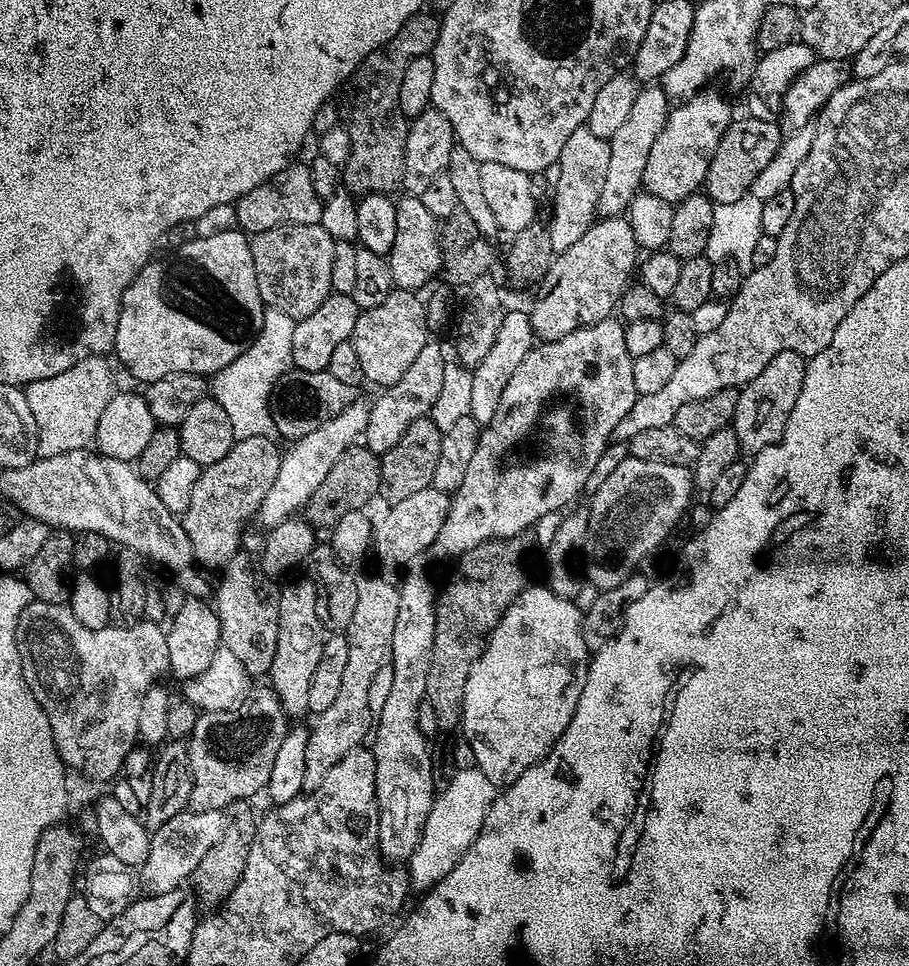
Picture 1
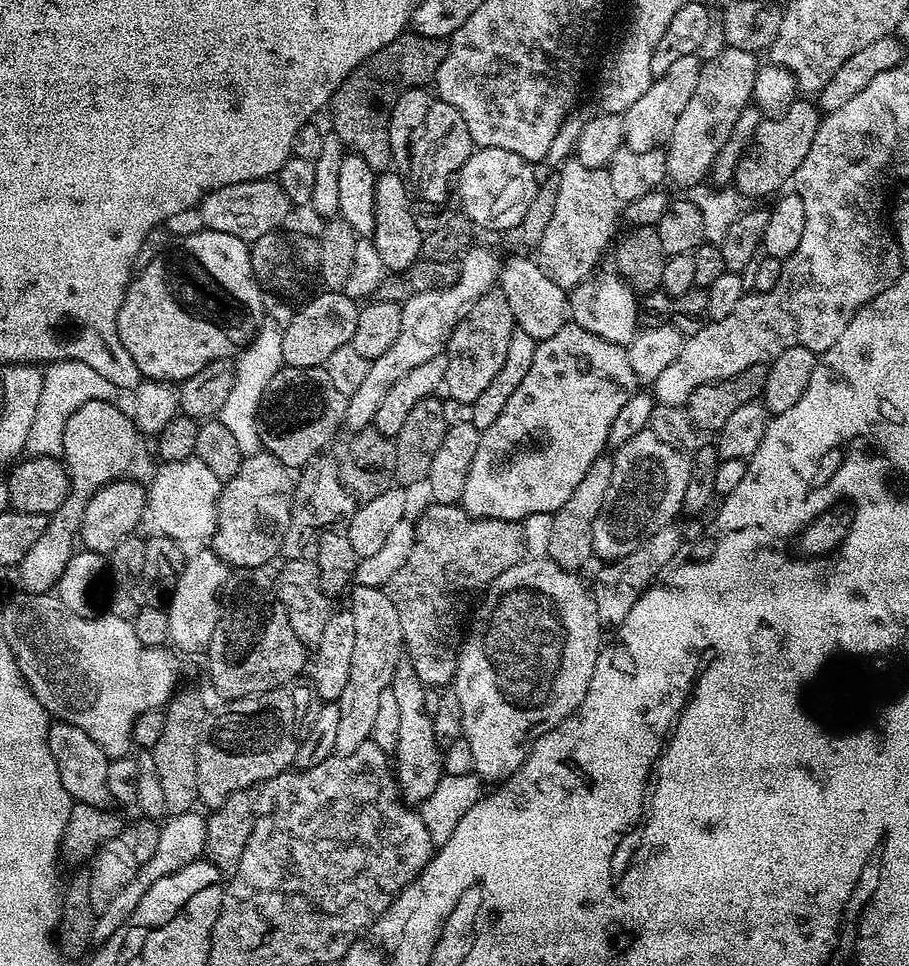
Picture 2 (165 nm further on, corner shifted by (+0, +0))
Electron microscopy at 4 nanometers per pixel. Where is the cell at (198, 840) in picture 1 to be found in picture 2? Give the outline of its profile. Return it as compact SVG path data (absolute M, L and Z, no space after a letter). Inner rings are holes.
M168 818L159 825L158 847L154 855L145 864L137 865L135 876L110 900L110 905L102 908L95 917L93 939L101 942L112 937L135 915L139 909L138 904L147 899L148 888L158 878L173 876L182 866L190 866L190 862L201 859L205 855L206 823L201 820L188 820L192 818Z

